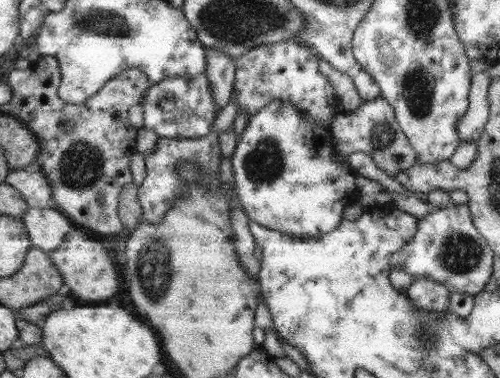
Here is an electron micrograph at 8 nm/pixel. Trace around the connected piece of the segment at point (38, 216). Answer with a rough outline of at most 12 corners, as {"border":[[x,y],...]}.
{"border":[[57,208],[21,219],[32,246],[57,248],[74,227]]}

